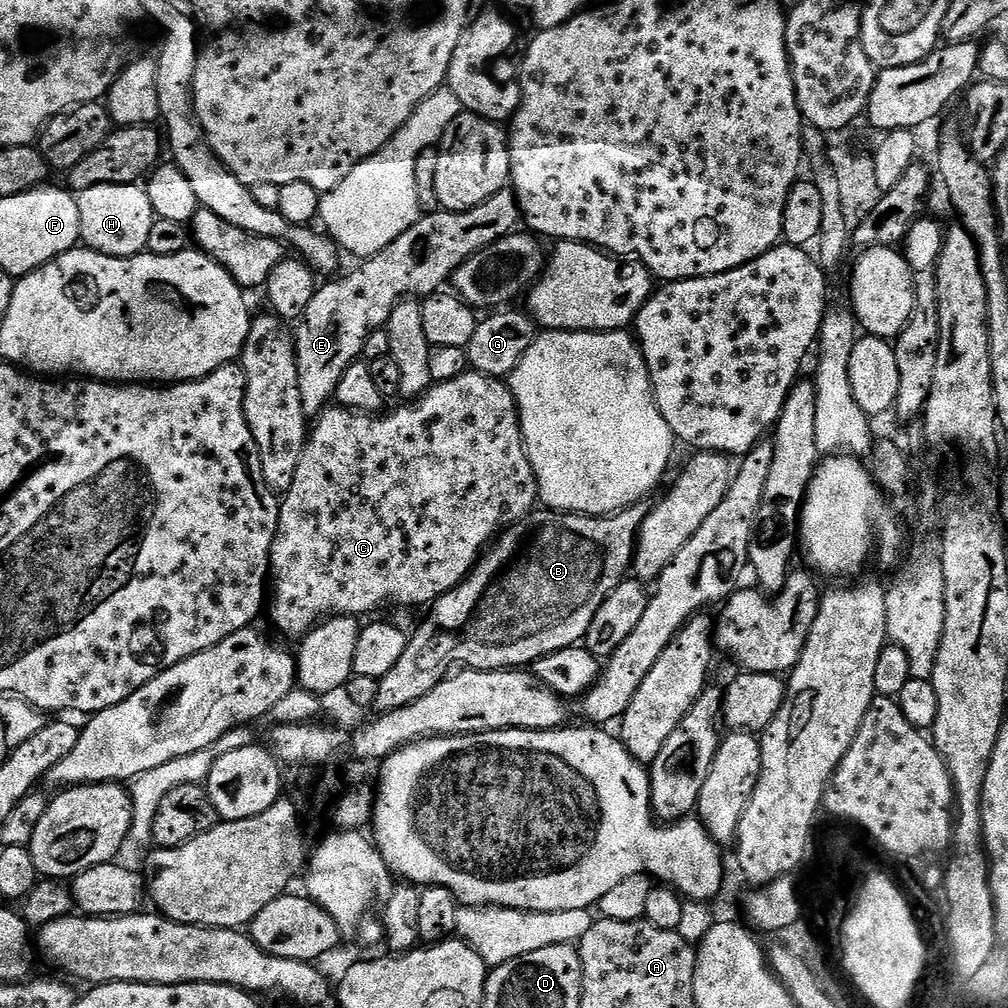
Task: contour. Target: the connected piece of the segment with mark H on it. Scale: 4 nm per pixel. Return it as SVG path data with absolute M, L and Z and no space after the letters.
M107 184L106 186L90 186L90 190L82 190L76 196L78 202L78 218L80 219L80 238L85 248L93 248L107 256L139 256L145 251L150 238L150 226L158 219L150 206L147 187L140 184Z

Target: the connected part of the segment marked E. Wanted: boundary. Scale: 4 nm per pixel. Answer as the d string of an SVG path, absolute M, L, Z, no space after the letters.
M511 187L503 188L482 206L465 212L429 212L421 215L406 234L394 238L386 250L367 257L361 268L341 280L321 283L306 314L294 328L298 394L305 417L315 418L333 403L338 382L350 365L363 357L366 338L387 325L394 306L409 298L427 298L443 289L473 254L495 240L513 235L521 223L520 204Z

